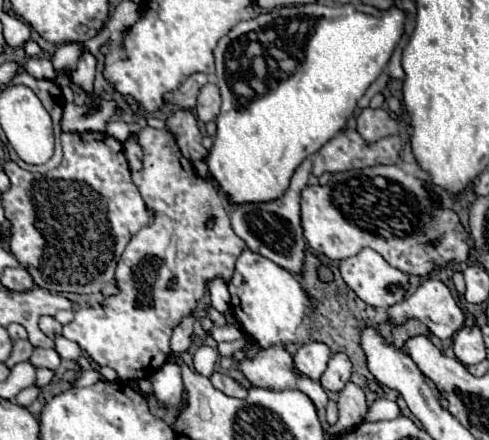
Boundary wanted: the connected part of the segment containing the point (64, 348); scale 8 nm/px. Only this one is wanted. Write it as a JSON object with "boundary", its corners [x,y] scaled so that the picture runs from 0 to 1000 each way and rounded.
{"boundary":[[[119,764],[112,773],[112,795],[125,814],[153,818],[166,805],[164,789],[157,780],[135,770],[129,764]]]}

